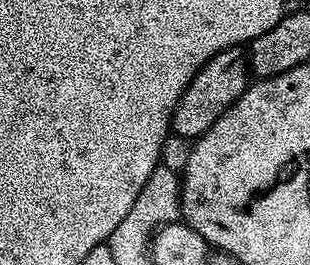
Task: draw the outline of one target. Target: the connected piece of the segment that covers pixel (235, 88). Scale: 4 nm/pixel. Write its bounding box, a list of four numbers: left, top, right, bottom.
[173,46,251,140]

